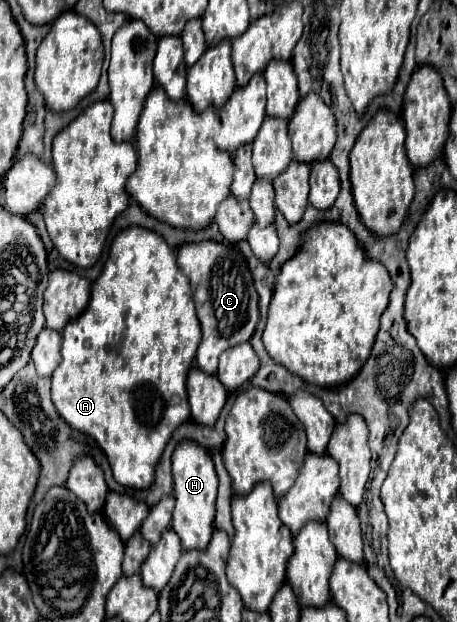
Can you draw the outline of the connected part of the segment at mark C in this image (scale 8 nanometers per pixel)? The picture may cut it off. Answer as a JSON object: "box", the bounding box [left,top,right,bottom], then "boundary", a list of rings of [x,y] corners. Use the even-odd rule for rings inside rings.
{"box":[178,242,258,374],"boundary":[[[194,242],[178,250],[178,266],[188,276],[196,314],[202,324],[202,342],[196,352],[196,366],[206,374],[216,374],[218,356],[242,342],[248,342],[258,324],[258,292],[252,274],[236,244],[228,242]]]}

